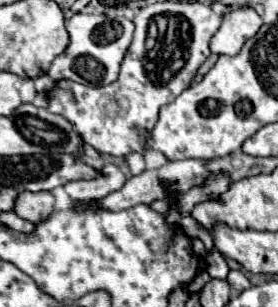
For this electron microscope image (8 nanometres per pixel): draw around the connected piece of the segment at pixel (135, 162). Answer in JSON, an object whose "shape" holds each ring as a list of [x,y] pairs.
{"shape":[[[131,153],[131,155],[127,155],[127,163],[129,163],[129,169],[131,169],[131,175],[139,175],[139,173],[145,171],[143,153]]]}

